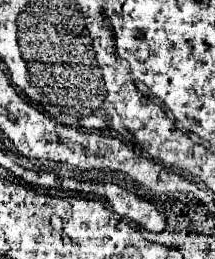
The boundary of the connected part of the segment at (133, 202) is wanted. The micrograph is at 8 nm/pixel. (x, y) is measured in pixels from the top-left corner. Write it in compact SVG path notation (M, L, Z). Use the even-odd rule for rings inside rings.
M115 181L103 183L103 199L111 205L115 213L131 217L151 233L161 233L167 229L167 219L159 219L159 209L155 207L155 201L143 201L143 197L135 197L135 193L127 193L127 189L119 189Z

